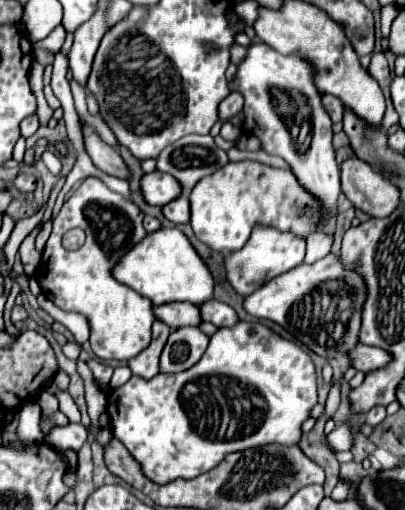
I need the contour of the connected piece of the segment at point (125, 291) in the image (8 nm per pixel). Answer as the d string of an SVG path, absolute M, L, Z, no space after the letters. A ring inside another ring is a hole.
M84 179L84 183L72 193L70 199L66 199L60 213L54 217L52 235L50 235L44 251L42 251L42 261L40 261L40 265L34 273L36 281L42 287L42 293L54 305L58 305L64 311L84 313L88 317L90 329L92 329L90 347L100 359L128 361L150 345L150 327L154 323L154 313L152 313L150 299L138 295L136 291L132 291L130 287L126 287L122 283L116 283L116 279L110 275L110 269L118 263L118 259L130 247L134 247L134 243L142 241L142 237L146 237L146 231L142 227L142 219L144 219L144 213L132 201L128 201L122 195L110 191L100 179ZM72 227L84 229L86 243L76 251L66 251L60 241L62 241L62 235Z

